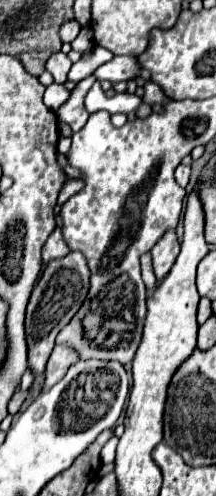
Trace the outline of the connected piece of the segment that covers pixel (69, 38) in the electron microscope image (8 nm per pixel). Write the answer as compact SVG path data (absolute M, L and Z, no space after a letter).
M66 21L64 23L64 27L60 29L60 35L62 35L62 41L66 41L66 43L72 43L76 37L78 37L78 33L80 33L80 23L78 21Z

